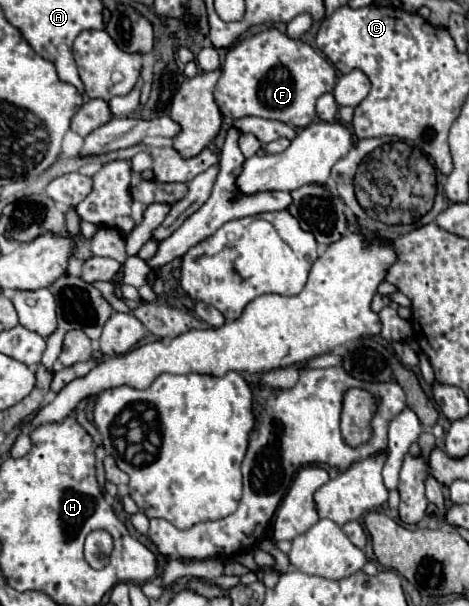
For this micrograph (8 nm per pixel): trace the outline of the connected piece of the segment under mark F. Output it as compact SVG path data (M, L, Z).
M270 27L240 39L228 49L222 63L222 77L214 89L214 99L226 121L254 115L302 129L316 117L316 99L334 91L334 85L336 71L322 55L318 55L308 43Z

